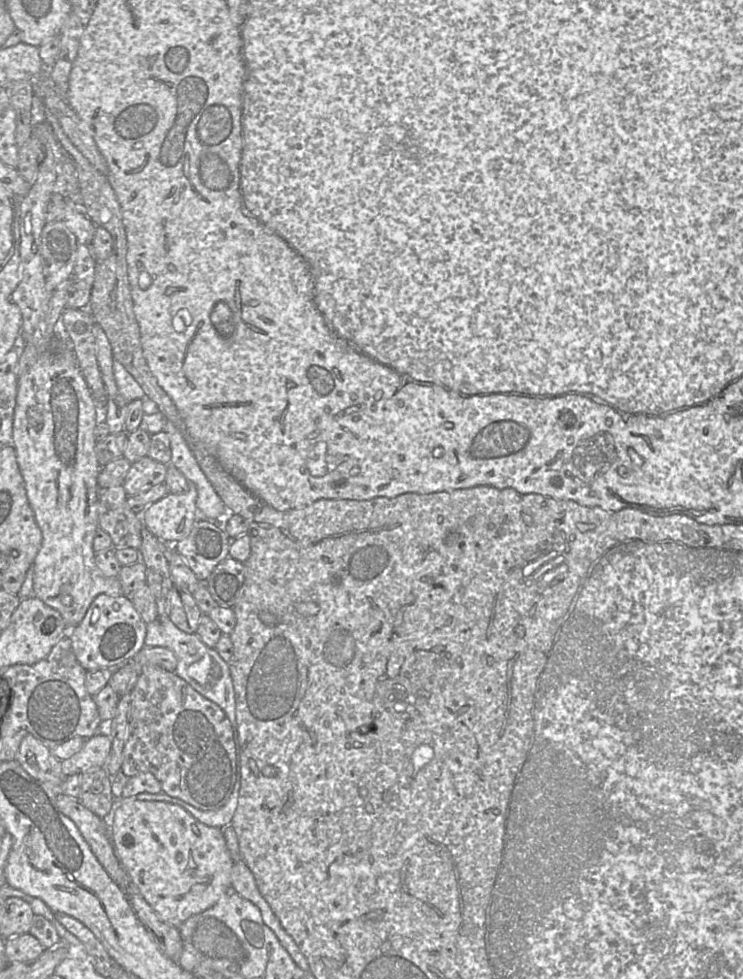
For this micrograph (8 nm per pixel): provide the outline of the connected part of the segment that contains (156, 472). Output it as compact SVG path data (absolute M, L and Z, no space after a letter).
M148 456L131 463L131 467L123 482L128 496L150 490L155 485L164 483L167 465Z

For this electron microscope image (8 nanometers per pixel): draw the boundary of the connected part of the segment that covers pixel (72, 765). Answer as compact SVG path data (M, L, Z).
M95 734L88 738L80 751L61 761L64 777L81 774L91 769L104 768L111 750L111 738L104 734Z

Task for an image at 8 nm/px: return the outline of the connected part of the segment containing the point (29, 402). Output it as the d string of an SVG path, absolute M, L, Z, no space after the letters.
M68 338L67 340L67 346L60 346L59 348L55 349L55 342L54 342L54 347L50 348L48 350L46 350L44 353L42 353L39 358L36 360L36 362L32 365L32 367L26 372L23 373L22 375L18 376L18 381L17 381L17 397L16 397L16 405L15 405L15 409L14 409L14 418L13 418L13 441L12 441L12 446L15 449L16 452L16 457L17 457L17 462L21 471L21 474L23 476L24 482L25 482L25 488L26 488L26 492L27 492L27 497L28 497L28 501L29 504L31 506L31 509L33 510L34 513L34 517L35 517L35 521L37 523L37 525L39 526L41 532L42 532L42 544L41 547L37 553L37 556L35 557L35 560L33 562L33 595L40 599L41 601L43 601L45 604L47 604L48 606L54 608L55 610L57 610L62 618L64 619L66 626L68 629L72 629L74 627L76 627L78 624L81 623L81 621L83 620L83 618L85 617L91 603L93 602L93 600L99 595L99 594L106 594L106 595L111 595L111 596L119 596L123 594L123 589L120 583L120 580L118 578L114 578L114 577L107 577L105 576L97 567L96 563L95 563L95 551L93 549L93 541L94 541L94 537L95 537L95 533L97 531L97 529L99 528L98 526L98 475L100 473L101 470L101 465L98 461L98 458L96 456L96 452L95 452L95 445L96 445L96 438L95 438L95 427L97 424L97 412L96 412L96 403L95 400L92 396L92 393L85 381L85 378L83 377L80 368L77 364L77 359L74 355L74 351L72 348L72 344Z

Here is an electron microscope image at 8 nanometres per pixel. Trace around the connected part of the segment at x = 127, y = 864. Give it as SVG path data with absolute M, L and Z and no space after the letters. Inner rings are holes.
M143 800L122 803L115 809L111 821L111 835L118 858L131 884L161 921L176 929L191 916L211 908L231 889L234 861L222 830L201 823L178 805Z

